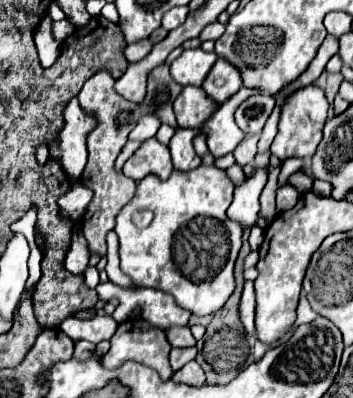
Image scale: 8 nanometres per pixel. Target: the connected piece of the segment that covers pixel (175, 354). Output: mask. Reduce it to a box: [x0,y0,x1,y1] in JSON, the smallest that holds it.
[170,347,196,371]

